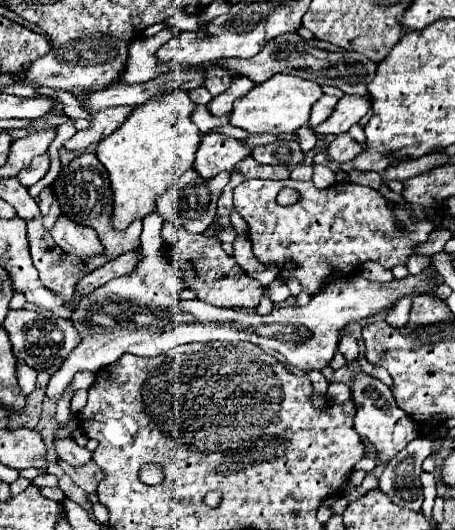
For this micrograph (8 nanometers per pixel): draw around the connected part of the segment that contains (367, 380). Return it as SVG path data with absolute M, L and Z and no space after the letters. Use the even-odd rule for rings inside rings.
M359 372L353 378L353 400L355 400L355 408L357 408L355 430L359 432L359 436L367 438L375 446L375 450L379 454L377 464L387 464L413 438L417 438L415 422L405 412L401 412L401 408L397 408L395 398L391 394L391 388L385 386L383 382L379 382L379 380L375 380L375 378Z

